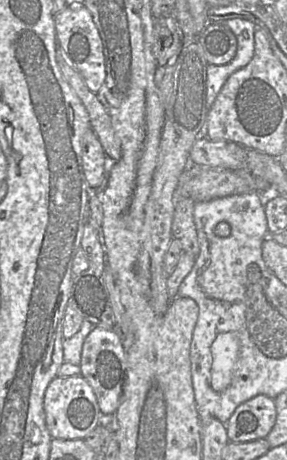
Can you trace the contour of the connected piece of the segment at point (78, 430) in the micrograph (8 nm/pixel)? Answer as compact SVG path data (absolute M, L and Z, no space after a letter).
M81 375L53 379L46 389L43 408L53 439L85 439L100 425L103 416L92 387Z

